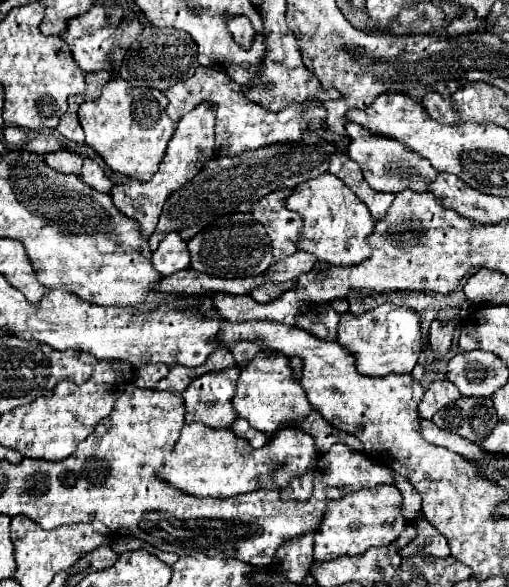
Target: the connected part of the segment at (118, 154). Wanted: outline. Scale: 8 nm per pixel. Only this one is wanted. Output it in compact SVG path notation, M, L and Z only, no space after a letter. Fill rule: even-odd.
M114 77L102 87L102 95L94 101L84 101L78 109L80 125L86 133L86 143L96 149L116 173L148 181L158 169L166 145L174 135L176 125L166 117L166 95L156 89L138 89L128 81Z

